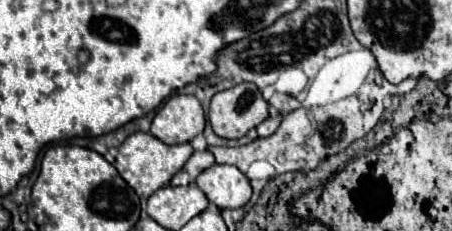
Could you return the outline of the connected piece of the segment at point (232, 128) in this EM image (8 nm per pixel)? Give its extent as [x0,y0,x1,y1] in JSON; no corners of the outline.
[209,82,269,138]

